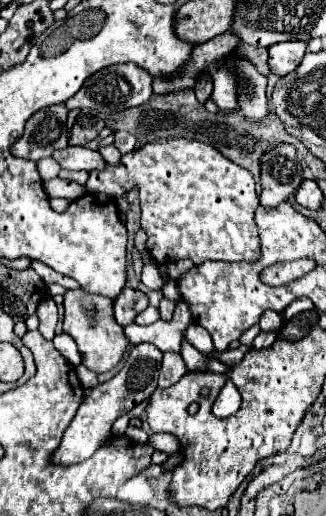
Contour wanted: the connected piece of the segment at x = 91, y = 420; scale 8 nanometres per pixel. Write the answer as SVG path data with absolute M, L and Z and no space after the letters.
M139 343L133 347L125 367L113 379L109 379L107 383L99 383L91 389L85 389L83 403L77 409L69 427L65 429L61 445L51 455L51 463L73 465L73 463L81 463L81 461L89 459L111 437L109 431L111 431L113 421L117 417L121 417L123 413L131 411L141 401L147 401L151 397L151 393L157 389L161 357L163 357L163 353L153 343Z

